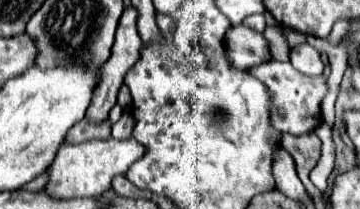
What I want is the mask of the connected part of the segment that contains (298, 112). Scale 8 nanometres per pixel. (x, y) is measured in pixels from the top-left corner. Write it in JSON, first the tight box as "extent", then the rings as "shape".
{"extent":[249,62,327,134],"shape":[[[263,62],[255,68],[249,70],[249,74],[255,74],[255,78],[259,78],[259,82],[263,82],[267,86],[267,90],[271,90],[273,98],[271,98],[271,126],[275,126],[275,130],[281,130],[281,134],[289,132],[289,134],[307,134],[311,130],[315,130],[321,124],[321,102],[327,94],[327,80],[325,76],[321,78],[321,84],[317,86],[317,76],[303,76],[299,74],[291,62]]]}

